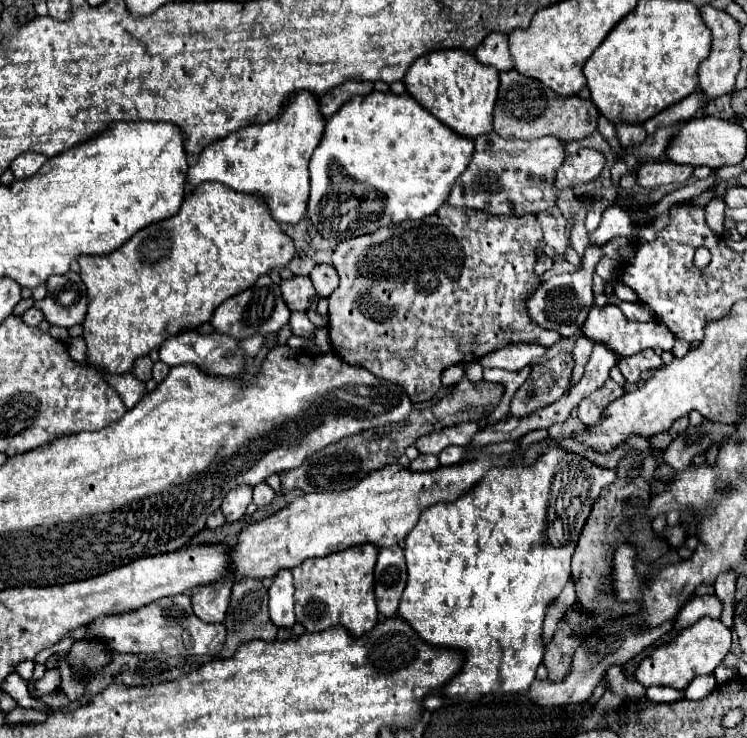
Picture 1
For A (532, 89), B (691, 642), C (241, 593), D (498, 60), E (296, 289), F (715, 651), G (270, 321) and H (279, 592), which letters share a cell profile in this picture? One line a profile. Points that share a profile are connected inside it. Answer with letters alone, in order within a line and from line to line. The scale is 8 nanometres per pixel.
A
B F
C
D
E
G
H

